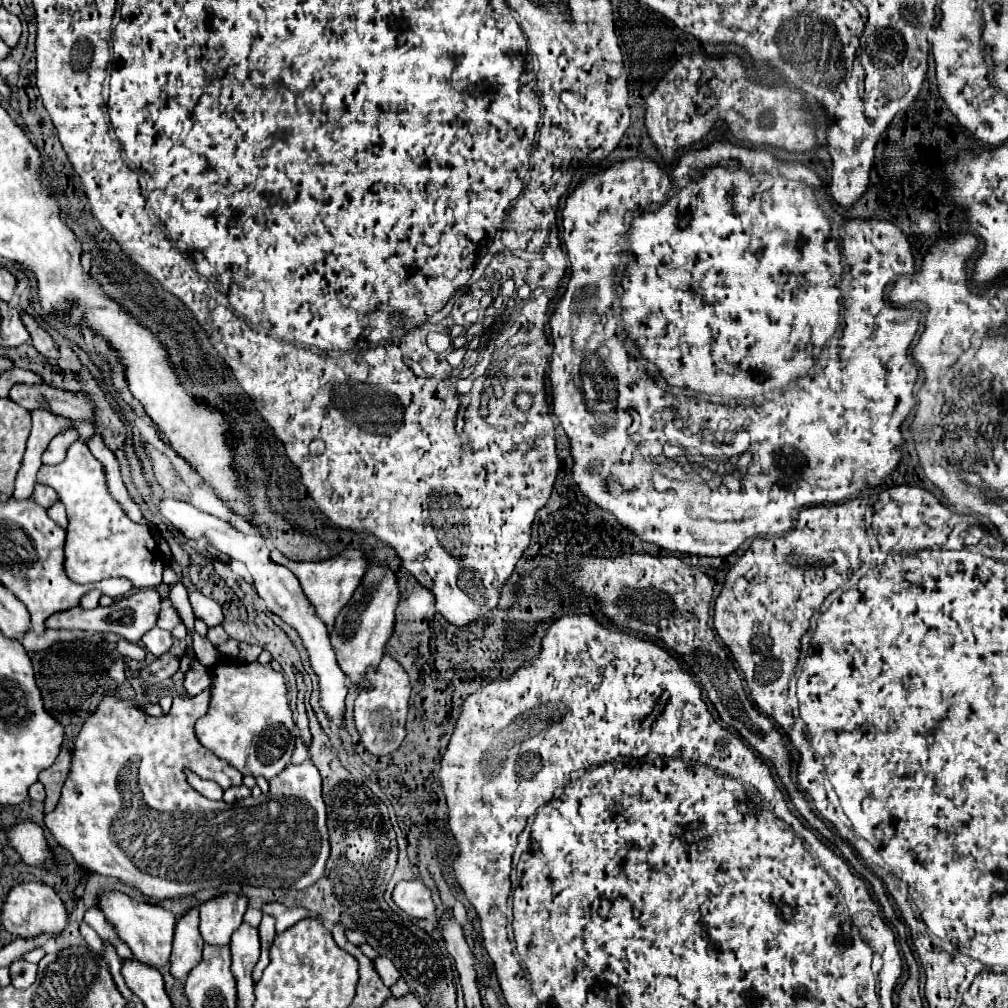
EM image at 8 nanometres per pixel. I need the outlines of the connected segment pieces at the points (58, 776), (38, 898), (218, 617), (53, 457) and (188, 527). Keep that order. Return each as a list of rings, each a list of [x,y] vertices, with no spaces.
[[[62,747],[62,751],[60,751],[58,759],[54,761],[54,765],[40,773],[40,781],[46,787],[46,801],[44,801],[44,805],[46,805],[44,811],[46,813],[52,811],[58,803],[60,789],[62,789],[66,777],[68,777],[68,771],[70,771],[70,763],[72,763],[72,749]]]
[[[20,883],[10,889],[6,905],[2,909],[2,925],[8,933],[16,937],[34,937],[44,931],[50,933],[62,933],[68,921],[68,911],[58,897],[58,893],[44,883]]]
[[[192,591],[190,593],[190,603],[192,603],[192,609],[194,609],[196,619],[202,619],[208,627],[222,625],[224,617],[222,617],[222,609],[220,609],[220,605],[216,601],[204,597],[198,591]]]
[[[66,429],[66,431],[58,433],[58,435],[50,441],[50,445],[48,445],[42,461],[44,461],[44,463],[62,463],[64,455],[68,453],[68,447],[70,447],[76,439],[78,439],[78,431],[76,431],[76,429]]]
[[[162,499],[158,503],[158,511],[174,527],[178,527],[188,539],[202,539],[202,541],[210,543],[212,547],[216,547],[220,553],[226,553],[228,557],[238,559],[238,561],[242,561],[246,565],[248,573],[254,579],[254,587],[256,587],[258,595],[264,599],[268,611],[282,617],[288,625],[292,625],[300,633],[300,637],[304,641],[304,647],[308,649],[308,655],[310,655],[310,665],[312,665],[312,669],[316,671],[316,675],[320,679],[320,705],[328,713],[330,721],[334,725],[340,725],[342,719],[344,719],[344,697],[348,693],[346,675],[344,675],[344,671],[340,671],[340,667],[336,663],[336,655],[334,655],[330,639],[328,639],[328,629],[314,615],[306,595],[300,589],[300,583],[298,583],[296,575],[290,569],[286,569],[284,565],[274,563],[270,559],[270,551],[266,547],[266,541],[260,535],[246,535],[246,533],[238,531],[234,525],[230,525],[228,521],[222,521],[222,519],[214,517],[214,515],[208,515],[208,513],[204,513],[204,511],[196,509],[194,505],[184,503],[184,501]]]

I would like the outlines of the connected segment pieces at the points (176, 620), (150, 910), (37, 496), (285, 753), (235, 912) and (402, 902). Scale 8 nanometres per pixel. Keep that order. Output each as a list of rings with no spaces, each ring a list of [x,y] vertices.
[[[164,601],[156,625],[158,625],[158,627],[164,627],[164,629],[168,629],[168,631],[172,631],[172,629],[174,629],[176,625],[180,625],[180,623],[182,623],[182,619],[180,619],[180,615],[176,613],[176,609],[174,609],[168,601]]]
[[[102,891],[100,895],[100,909],[104,911],[106,919],[112,921],[118,927],[118,935],[122,941],[128,943],[132,949],[134,957],[154,969],[160,969],[168,965],[170,953],[172,953],[172,939],[174,939],[174,927],[176,919],[170,911],[148,905],[148,903],[138,903],[132,901],[128,895],[118,893],[118,891]]]
[[[40,483],[34,485],[34,493],[32,493],[32,497],[34,497],[34,501],[40,503],[44,509],[46,509],[46,507],[52,507],[52,503],[58,503],[58,495],[56,495],[56,491],[46,489],[46,487],[42,487]]]
[[[218,663],[214,667],[212,697],[210,707],[204,717],[198,719],[196,731],[202,731],[202,745],[212,751],[216,757],[224,759],[228,765],[238,769],[242,775],[264,777],[266,781],[274,779],[290,763],[290,757],[296,747],[296,723],[286,699],[286,683],[282,673],[274,671],[270,665],[260,663]]]
[[[226,893],[218,899],[206,901],[200,907],[200,929],[204,943],[222,947],[230,943],[230,935],[242,925],[242,915],[248,907],[248,899]]]
[[[400,881],[392,893],[394,903],[408,915],[418,919],[428,919],[436,913],[430,889],[420,881]]]

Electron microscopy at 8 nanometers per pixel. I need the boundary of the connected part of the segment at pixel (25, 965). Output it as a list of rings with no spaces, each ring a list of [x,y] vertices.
[[[18,959],[18,961],[10,963],[10,977],[12,977],[12,985],[16,989],[26,989],[36,979],[36,965]]]

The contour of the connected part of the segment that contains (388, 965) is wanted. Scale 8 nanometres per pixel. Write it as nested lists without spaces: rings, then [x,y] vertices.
[[[378,957],[378,959],[374,961],[374,967],[376,967],[378,975],[382,977],[384,985],[388,985],[388,987],[396,985],[396,981],[402,977],[400,971],[394,967],[394,963],[392,963],[388,957]]]

